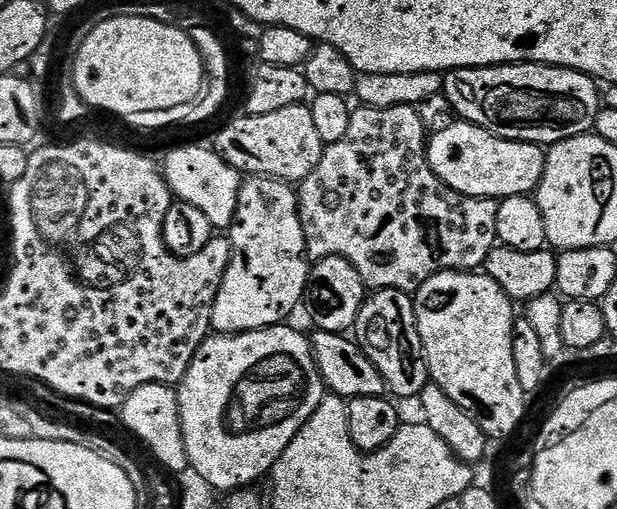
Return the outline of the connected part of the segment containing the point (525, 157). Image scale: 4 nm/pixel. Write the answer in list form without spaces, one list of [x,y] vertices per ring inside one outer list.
[[[457,119],[455,123],[438,129],[433,136],[431,133],[427,141],[430,166],[446,186],[467,196],[497,202],[511,196],[527,196],[540,187],[546,155],[541,145],[495,136],[467,120]]]

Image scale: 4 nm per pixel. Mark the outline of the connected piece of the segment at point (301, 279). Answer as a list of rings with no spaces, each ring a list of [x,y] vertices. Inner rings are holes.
[[[248,176],[240,185],[240,197],[236,207],[236,219],[230,229],[232,257],[222,286],[212,307],[212,332],[221,336],[237,336],[239,332],[253,332],[270,328],[288,318],[292,311],[301,307],[304,290],[308,287],[308,247],[302,234],[302,222],[298,210],[298,192],[293,185],[269,176]]]

